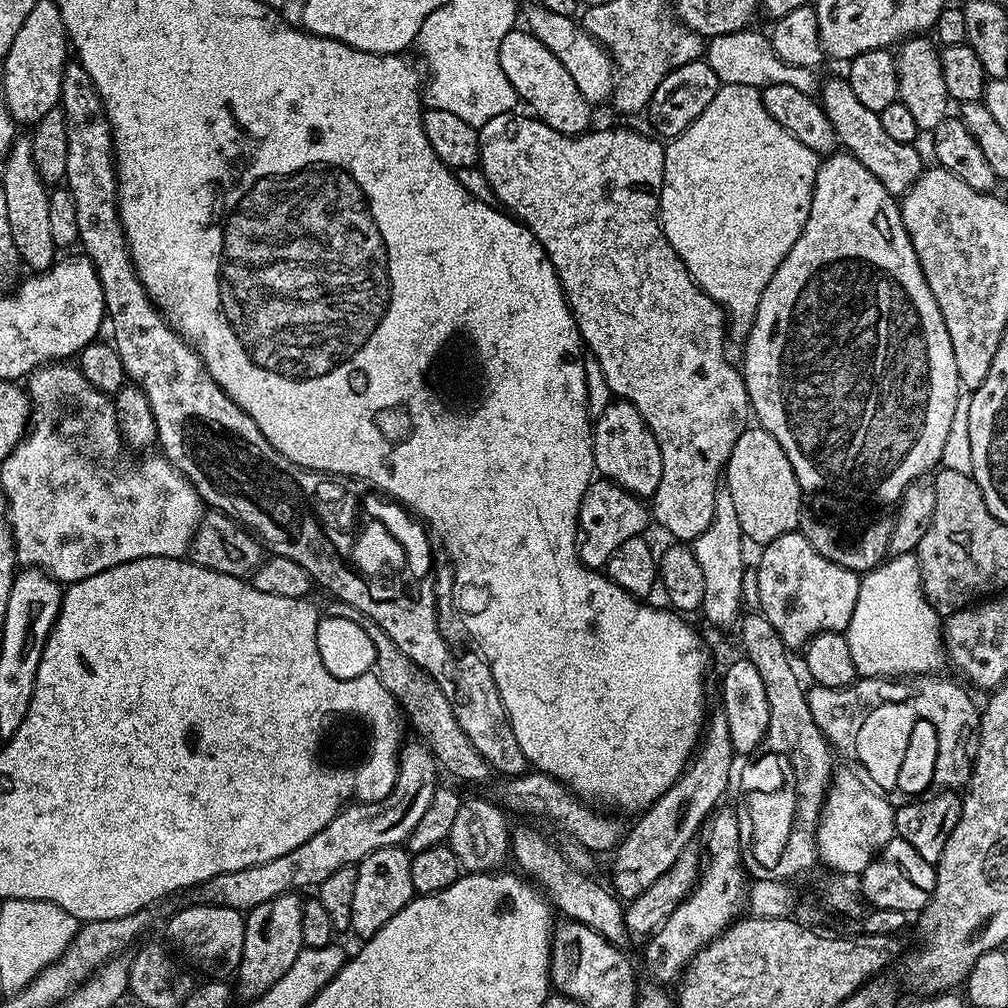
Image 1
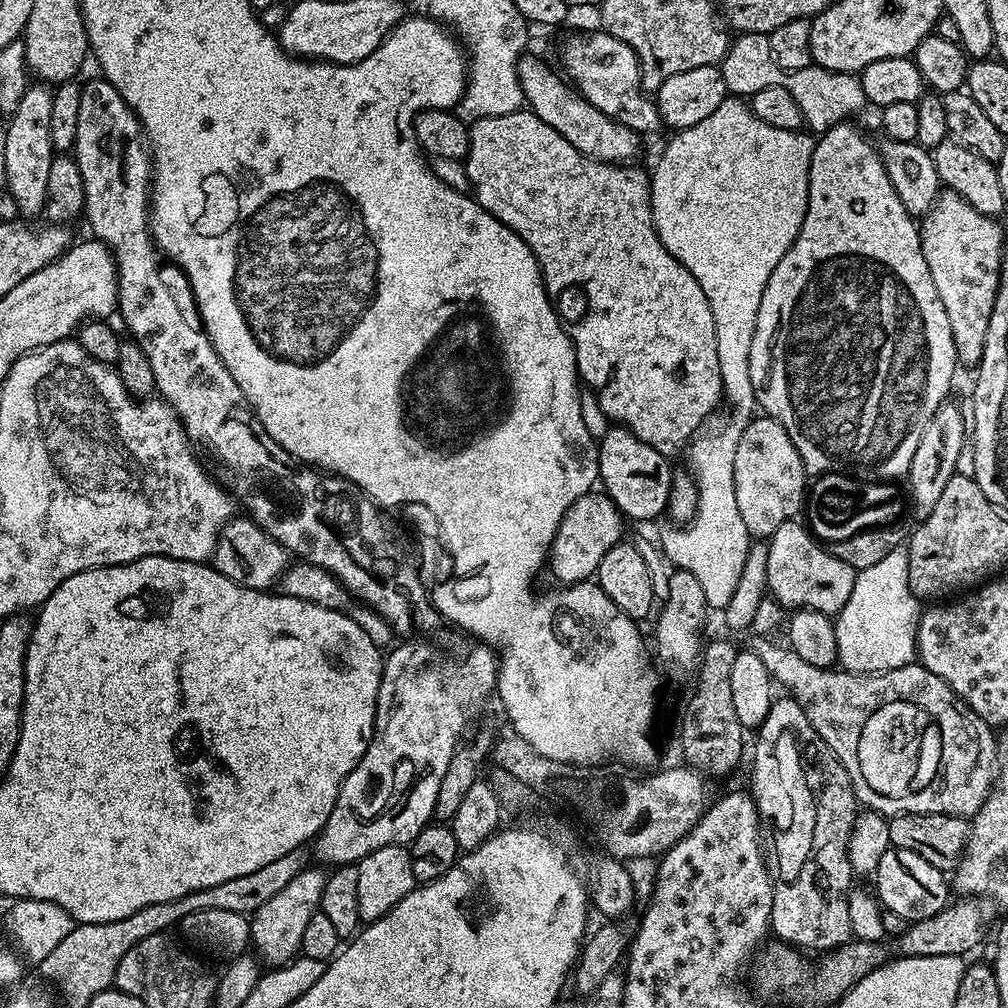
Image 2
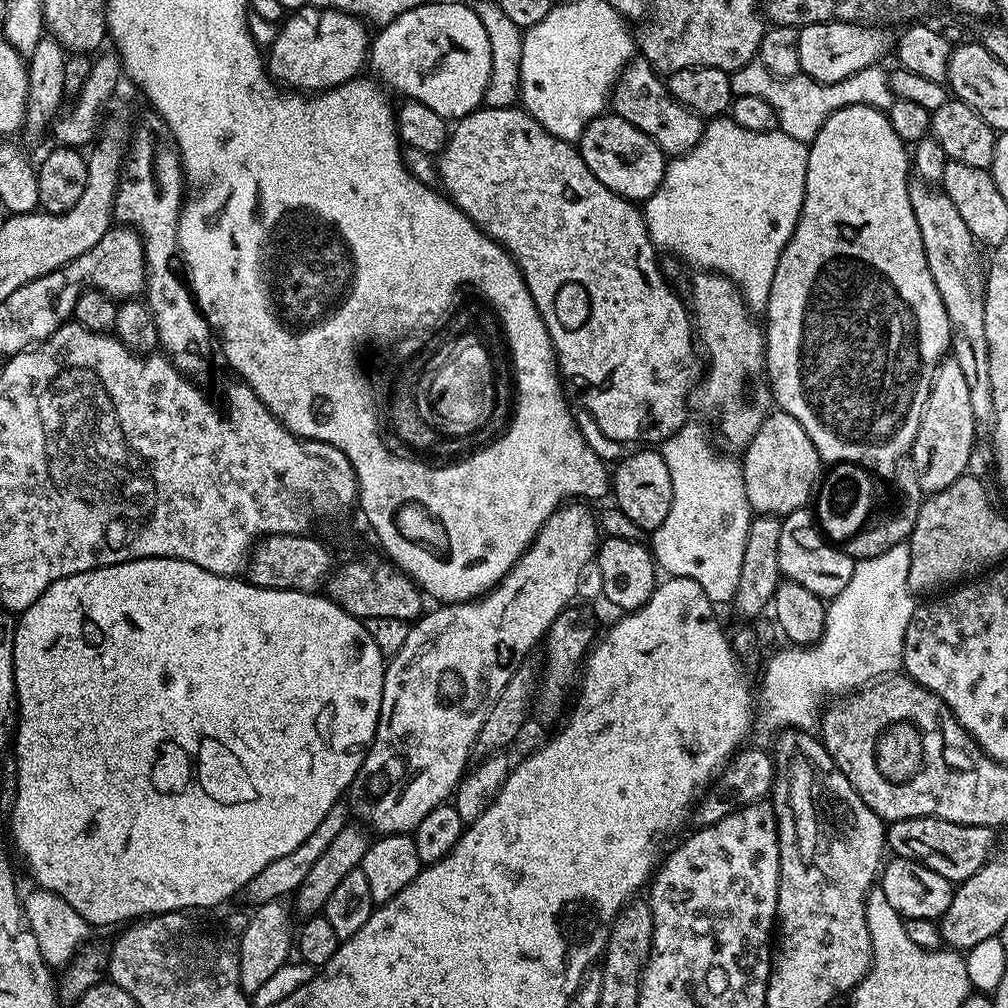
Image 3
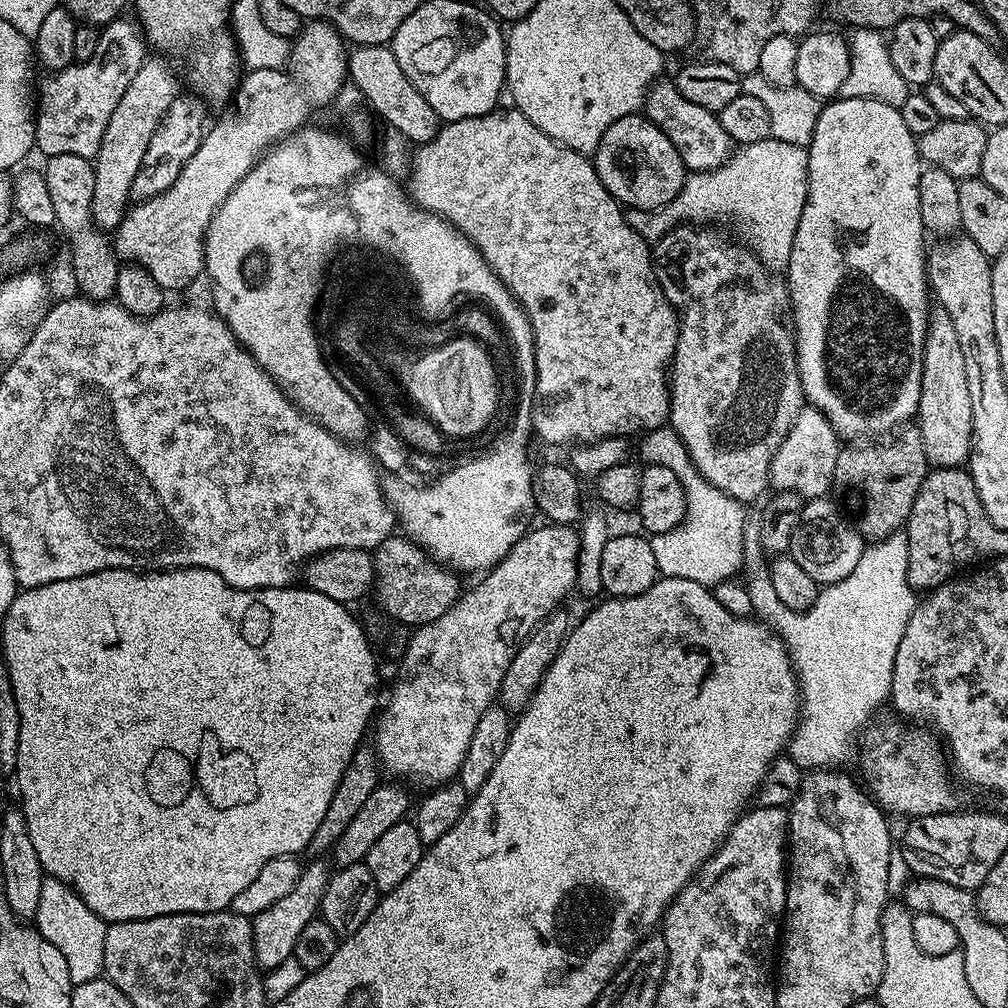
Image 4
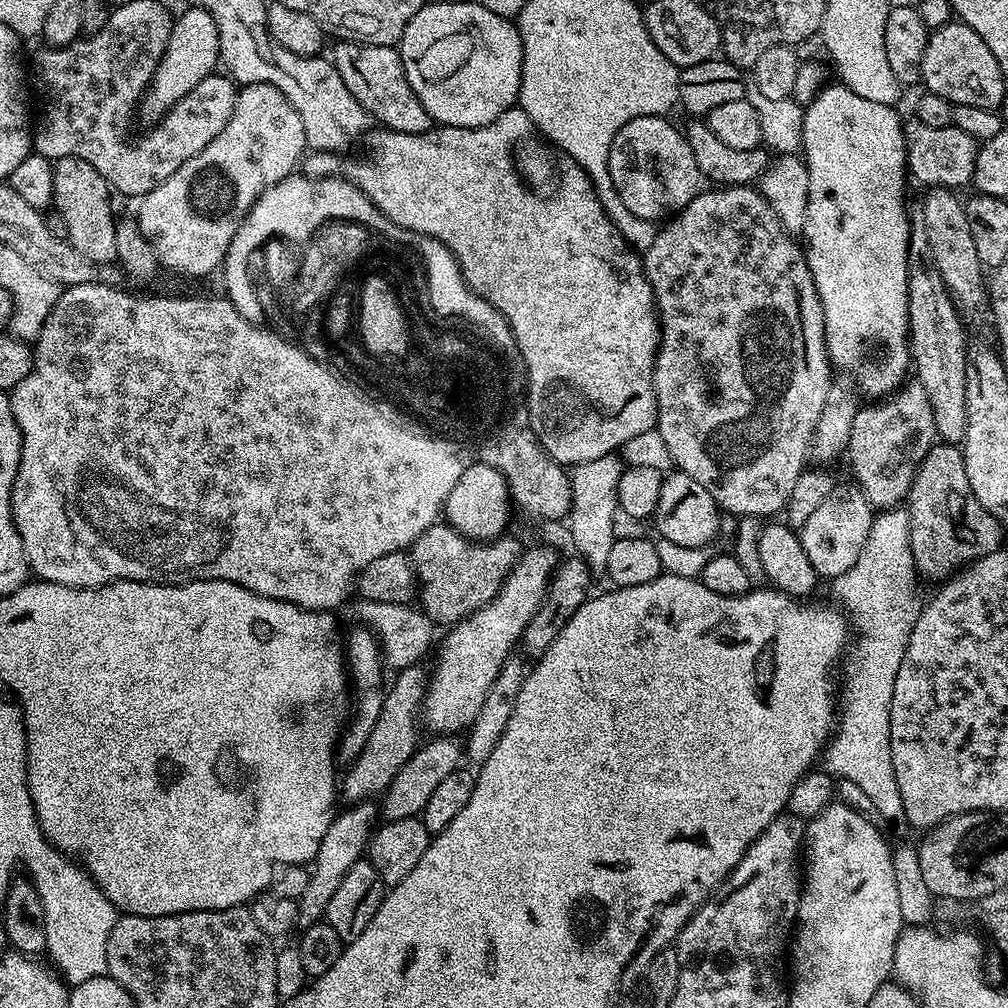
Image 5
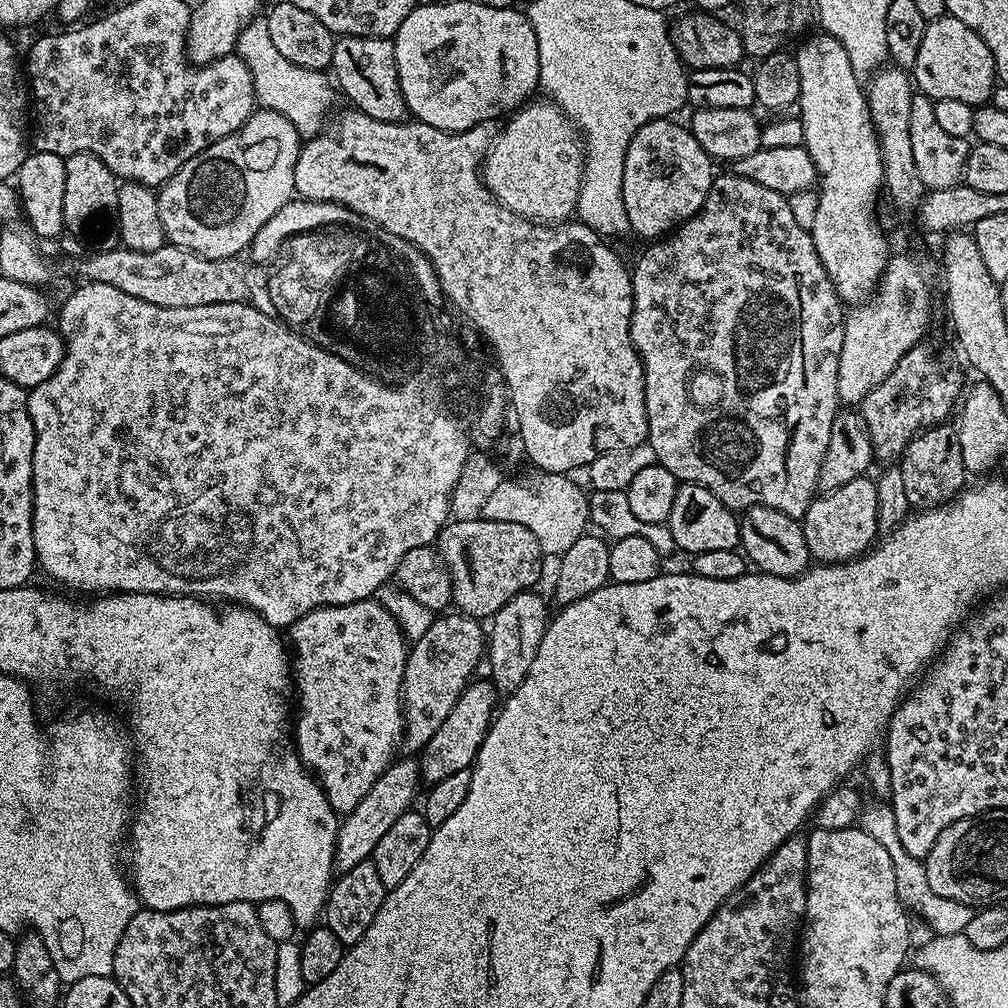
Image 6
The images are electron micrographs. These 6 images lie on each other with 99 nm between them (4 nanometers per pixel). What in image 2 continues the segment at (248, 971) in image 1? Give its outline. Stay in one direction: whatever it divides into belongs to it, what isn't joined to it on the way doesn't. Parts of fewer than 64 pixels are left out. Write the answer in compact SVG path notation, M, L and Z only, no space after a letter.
M306 866L298 874L294 874L294 878L290 878L286 887L278 890L278 894L270 898L270 902L262 902L260 909L251 913L250 944L253 949L256 947L255 955L265 965L279 966L287 964L289 960L295 960L300 952L302 933L306 931L306 925L309 924L311 916L320 911L320 899L322 890L326 890L328 872L320 866L312 867Z

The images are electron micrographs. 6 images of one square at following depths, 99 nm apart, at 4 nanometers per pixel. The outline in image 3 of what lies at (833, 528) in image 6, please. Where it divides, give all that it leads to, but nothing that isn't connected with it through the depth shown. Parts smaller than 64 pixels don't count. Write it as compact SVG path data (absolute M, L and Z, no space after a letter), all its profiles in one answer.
M807 507L794 510L783 517L780 520L780 529L782 538L778 538L778 566L783 579L798 582L798 586L806 586L806 590L818 594L825 602L846 590L850 574L854 574L856 561L844 553L843 547L826 539Z

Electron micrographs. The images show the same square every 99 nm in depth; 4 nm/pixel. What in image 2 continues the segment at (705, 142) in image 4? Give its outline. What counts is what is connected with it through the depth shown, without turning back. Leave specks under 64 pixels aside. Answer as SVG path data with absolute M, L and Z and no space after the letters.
M603 30L576 32L565 38L560 60L564 63L563 71L573 80L575 91L584 96L590 106L598 106L606 118L614 118L614 122L622 122L622 126L641 134L662 128L656 101L640 84L640 63L626 42Z

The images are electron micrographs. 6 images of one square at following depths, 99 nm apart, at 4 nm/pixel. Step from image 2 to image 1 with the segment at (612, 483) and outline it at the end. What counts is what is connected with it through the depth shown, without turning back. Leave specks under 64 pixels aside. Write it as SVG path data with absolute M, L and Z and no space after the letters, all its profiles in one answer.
M613 399L611 404L602 410L600 416L595 417L592 425L592 445L594 446L594 462L596 472L605 480L613 480L618 486L622 486L630 494L641 498L651 498L658 490L658 482L662 482L662 450L658 450L658 442L646 426L642 414L628 400Z

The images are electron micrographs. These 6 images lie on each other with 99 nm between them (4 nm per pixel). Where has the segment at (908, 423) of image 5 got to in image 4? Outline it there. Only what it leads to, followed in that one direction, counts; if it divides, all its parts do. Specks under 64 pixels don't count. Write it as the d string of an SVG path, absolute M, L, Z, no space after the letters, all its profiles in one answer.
M905 427L888 439L863 446L841 447L836 463L837 473L856 472L856 480L864 491L864 509L860 512L858 531L866 542L885 540L907 525L910 510L914 510L914 498L918 498L918 490L930 471L919 427Z

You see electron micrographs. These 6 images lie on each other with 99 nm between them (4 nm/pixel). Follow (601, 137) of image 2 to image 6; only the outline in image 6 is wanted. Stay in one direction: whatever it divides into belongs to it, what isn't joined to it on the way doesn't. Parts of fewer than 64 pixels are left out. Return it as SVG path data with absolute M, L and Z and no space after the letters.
M665 118L652 120L634 134L630 146L626 150L626 166L622 170L622 209L623 215L630 218L630 226L635 235L645 236L645 241L652 242L663 238L673 230L685 224L691 216L706 202L706 194L710 194L714 179L714 161L711 156L698 146L698 138L694 138L691 127L675 124L675 119Z

